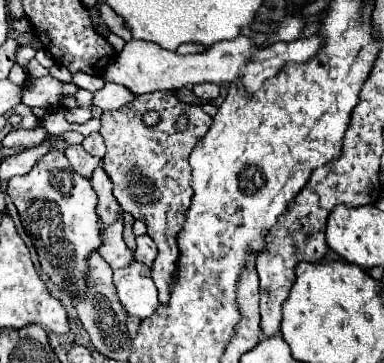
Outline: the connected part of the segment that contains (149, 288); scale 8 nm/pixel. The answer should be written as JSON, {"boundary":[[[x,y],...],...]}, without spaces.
{"boundary":[[[132,261],[128,267],[114,271],[114,285],[118,289],[118,297],[128,315],[136,315],[140,319],[152,315],[158,303],[158,289],[152,281],[150,267],[138,261]]]}

